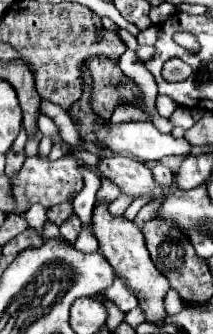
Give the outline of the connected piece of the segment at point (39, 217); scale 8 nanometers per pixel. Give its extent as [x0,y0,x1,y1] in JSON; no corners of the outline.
[24,204,48,240]

